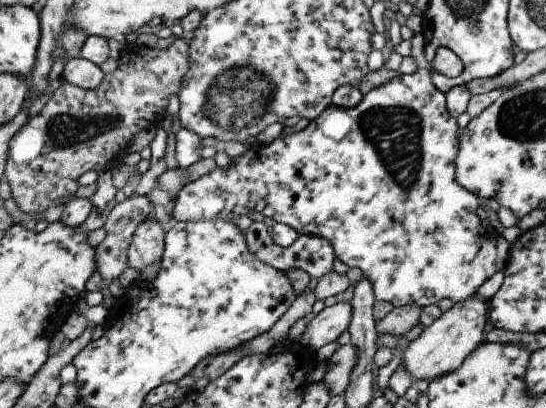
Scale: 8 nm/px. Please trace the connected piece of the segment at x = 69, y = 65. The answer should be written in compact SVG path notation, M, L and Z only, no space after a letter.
M70 57L64 65L61 75L62 80L89 90L97 88L106 77L106 74L97 63L82 57Z

